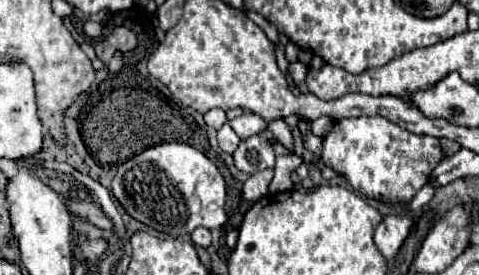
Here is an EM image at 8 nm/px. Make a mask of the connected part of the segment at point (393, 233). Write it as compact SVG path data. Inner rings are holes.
M409 213L385 215L383 221L375 227L375 235L373 235L377 249L387 259L393 259L399 253L403 241L407 239L411 225L413 225L413 217Z

